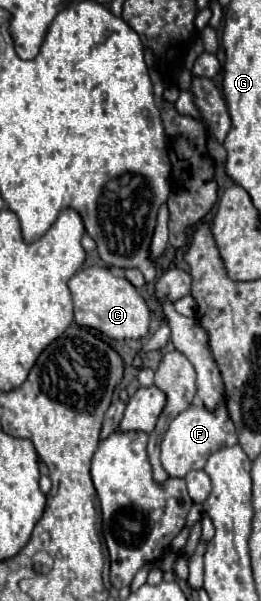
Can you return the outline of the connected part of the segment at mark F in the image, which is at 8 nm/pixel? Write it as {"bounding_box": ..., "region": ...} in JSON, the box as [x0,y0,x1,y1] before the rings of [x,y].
{"bounding_box":[161,403,237,477],"region":[[[221,403],[215,413],[207,411],[201,405],[191,405],[189,409],[179,413],[171,421],[171,425],[161,441],[161,463],[163,463],[163,469],[171,477],[185,477],[193,469],[203,469],[205,461],[209,459],[209,455],[213,451],[217,451],[217,447],[235,445],[235,443],[237,443],[237,433],[227,415],[225,403]]]}

